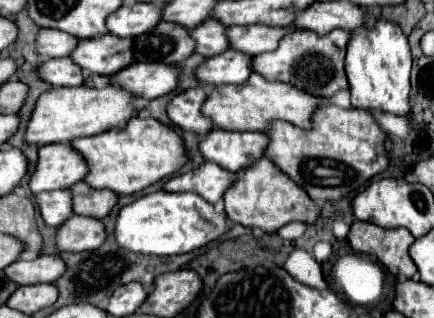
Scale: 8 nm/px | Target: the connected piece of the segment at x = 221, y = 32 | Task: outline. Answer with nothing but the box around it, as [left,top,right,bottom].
[191,18,229,58]

